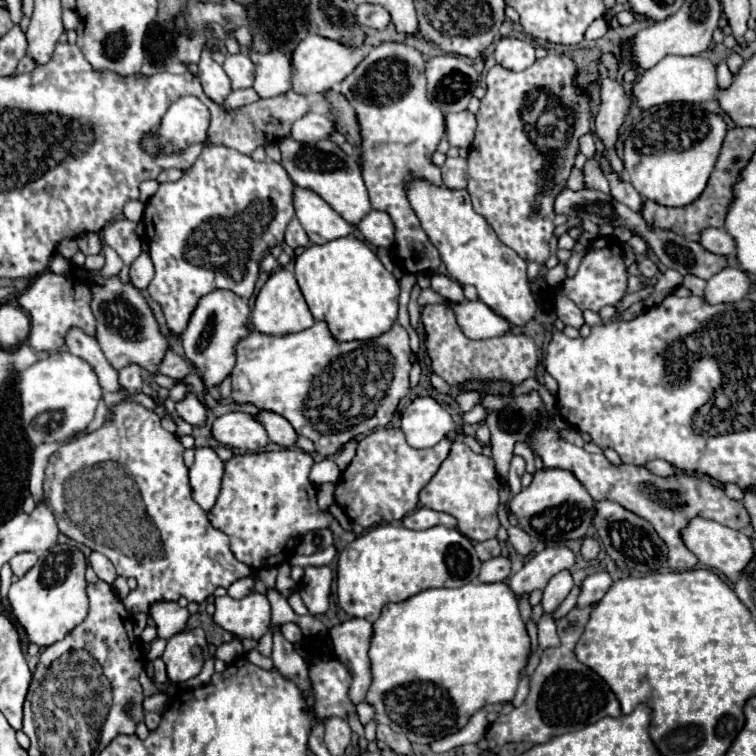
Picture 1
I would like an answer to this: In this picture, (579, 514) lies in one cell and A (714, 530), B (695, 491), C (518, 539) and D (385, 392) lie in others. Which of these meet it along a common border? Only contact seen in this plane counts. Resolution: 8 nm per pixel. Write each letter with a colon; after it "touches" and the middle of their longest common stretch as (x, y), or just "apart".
A: apart
B: touches (575, 477)
C: touches (525, 531)
D: apart

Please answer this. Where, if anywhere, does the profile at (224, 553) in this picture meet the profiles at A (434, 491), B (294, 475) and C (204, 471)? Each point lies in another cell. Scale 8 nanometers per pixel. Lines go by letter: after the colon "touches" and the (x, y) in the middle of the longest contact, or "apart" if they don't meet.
A: apart
B: touches (228, 542)
C: touches (191, 494)

